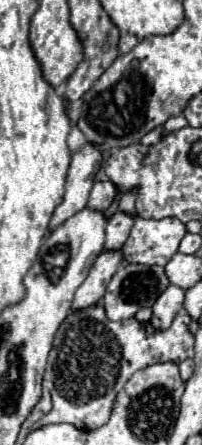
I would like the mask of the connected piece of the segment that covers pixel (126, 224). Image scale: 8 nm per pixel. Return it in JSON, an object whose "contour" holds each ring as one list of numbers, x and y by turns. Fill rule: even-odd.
{"contour":[[115,213,107,223,107,241,103,251,121,251,125,239,129,237,129,231,133,227,133,217,125,213]]}

